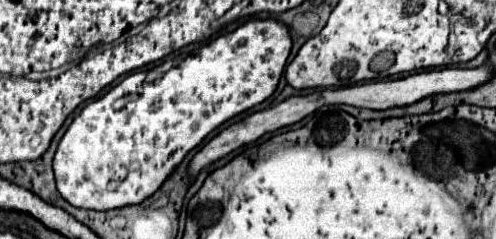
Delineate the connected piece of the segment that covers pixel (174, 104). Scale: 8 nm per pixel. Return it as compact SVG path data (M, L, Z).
M273 18L247 20L237 30L203 44L197 54L189 54L181 62L167 60L151 70L129 74L113 90L99 100L89 102L73 118L53 158L57 192L71 206L97 212L145 202L215 128L261 104L275 92L291 48L293 42L287 24Z

